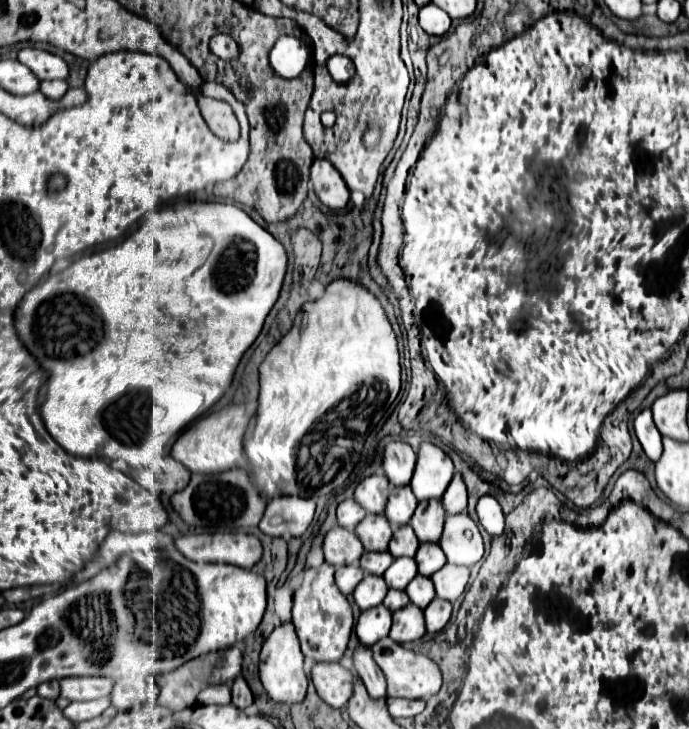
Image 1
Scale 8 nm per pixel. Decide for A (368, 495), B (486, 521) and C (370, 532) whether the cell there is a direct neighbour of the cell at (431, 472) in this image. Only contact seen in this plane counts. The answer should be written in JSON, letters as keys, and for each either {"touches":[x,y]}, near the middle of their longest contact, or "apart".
{"A":"apart","B":"apart","C":"apart"}

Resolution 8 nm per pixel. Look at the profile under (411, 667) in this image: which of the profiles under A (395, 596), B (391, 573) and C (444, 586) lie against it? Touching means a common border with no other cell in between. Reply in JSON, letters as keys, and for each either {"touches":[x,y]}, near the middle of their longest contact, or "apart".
{"A":"apart","B":"apart","C":"apart"}

